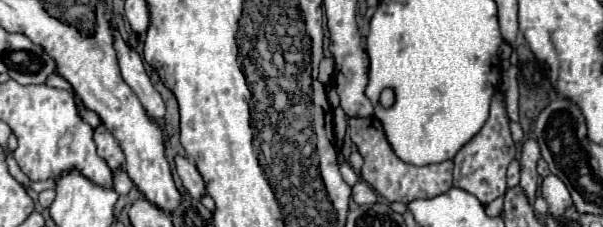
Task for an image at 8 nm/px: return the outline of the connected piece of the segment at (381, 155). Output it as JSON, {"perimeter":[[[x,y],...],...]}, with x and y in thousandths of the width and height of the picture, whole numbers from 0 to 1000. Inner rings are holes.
{"perimeter":[[[582,520],[579,529],[579,608],[592,634],[595,678],[605,705],[605,722],[599,740],[602,793],[645,890],[675,899],[675,890],[692,881],[692,872],[718,872],[718,863],[735,855],[738,837],[745,837],[751,819],[748,811],[748,758],[751,758],[748,705],[738,705],[728,722],[708,722],[708,731],[672,722],[648,661],[645,626],[638,608],[635,555],[625,520]]]}

